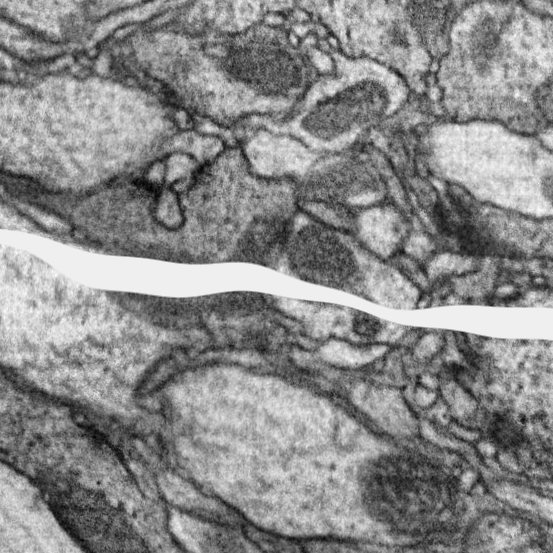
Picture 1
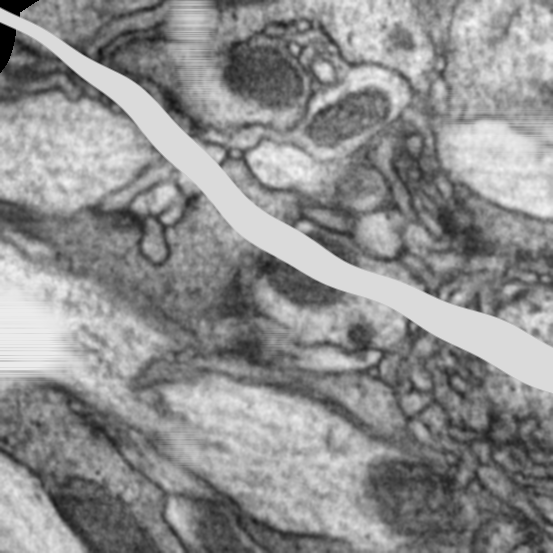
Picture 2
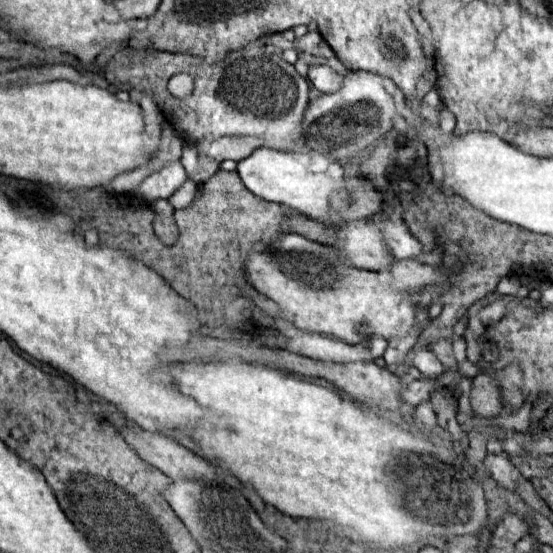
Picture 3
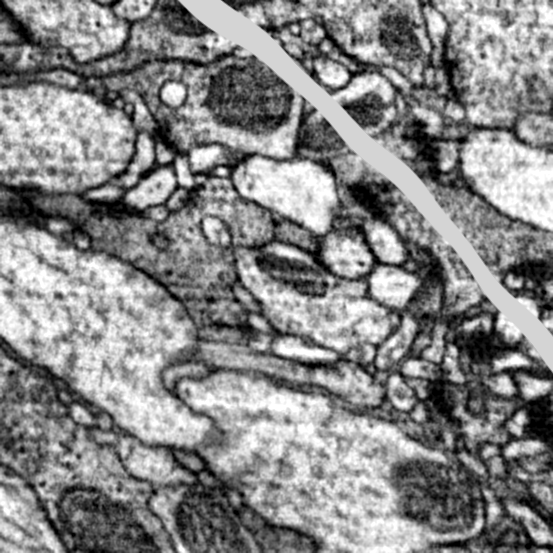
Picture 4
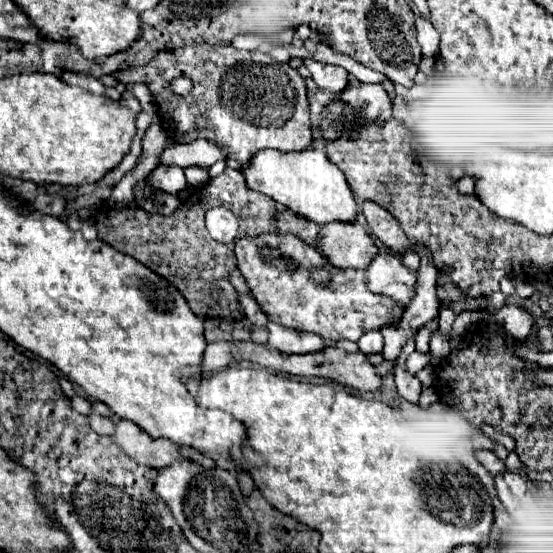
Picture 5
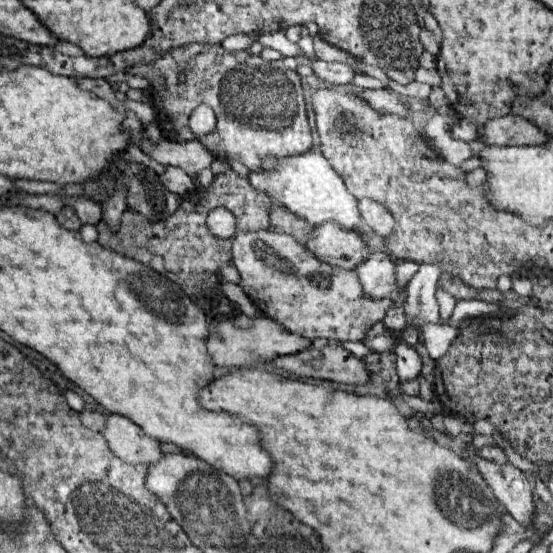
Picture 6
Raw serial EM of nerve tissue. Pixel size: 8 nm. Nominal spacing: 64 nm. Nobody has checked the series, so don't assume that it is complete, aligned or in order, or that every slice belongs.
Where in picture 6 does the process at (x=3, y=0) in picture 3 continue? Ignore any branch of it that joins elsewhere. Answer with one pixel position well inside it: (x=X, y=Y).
(x=79, y=13)

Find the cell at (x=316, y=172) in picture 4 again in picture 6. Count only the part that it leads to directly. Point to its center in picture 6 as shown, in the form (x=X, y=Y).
(x=307, y=185)

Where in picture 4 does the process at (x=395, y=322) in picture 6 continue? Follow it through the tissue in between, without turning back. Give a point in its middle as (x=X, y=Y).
(x=391, y=287)

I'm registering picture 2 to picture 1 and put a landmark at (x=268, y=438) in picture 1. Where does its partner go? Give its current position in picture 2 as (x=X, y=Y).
(x=261, y=438)

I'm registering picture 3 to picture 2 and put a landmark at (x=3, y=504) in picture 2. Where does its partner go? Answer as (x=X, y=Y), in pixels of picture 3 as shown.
(x=5, y=501)

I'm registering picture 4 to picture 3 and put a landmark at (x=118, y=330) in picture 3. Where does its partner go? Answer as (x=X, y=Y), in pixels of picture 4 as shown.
(x=114, y=334)

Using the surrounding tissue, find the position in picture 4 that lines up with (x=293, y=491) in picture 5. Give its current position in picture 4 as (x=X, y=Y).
(x=283, y=501)

